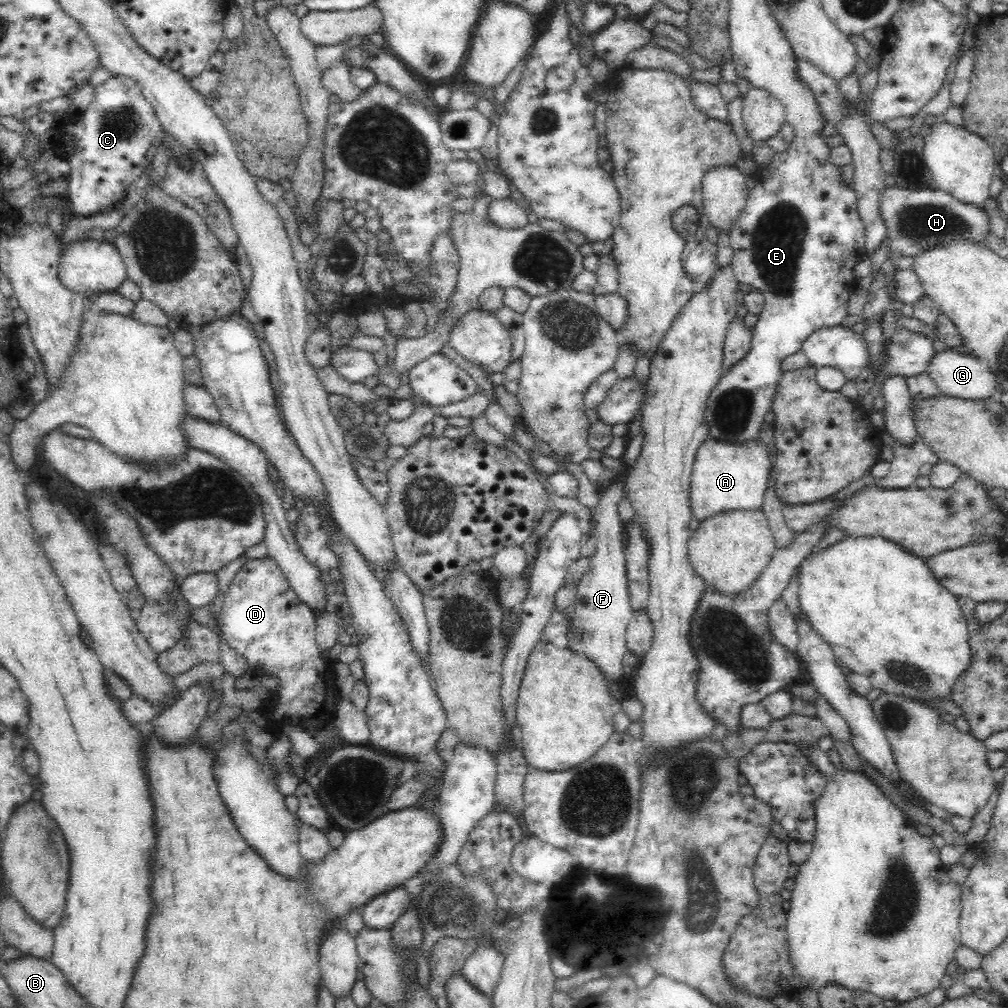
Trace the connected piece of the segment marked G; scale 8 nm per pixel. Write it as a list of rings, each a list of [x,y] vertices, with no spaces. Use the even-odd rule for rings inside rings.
[[[950,350],[937,352],[929,364],[927,375],[938,385],[941,394],[946,395],[947,397],[954,397],[962,400],[985,401],[990,397],[999,399],[1001,394],[999,390],[999,382],[997,381],[996,376],[993,375],[990,367],[985,361],[976,358],[972,354],[968,355]]]

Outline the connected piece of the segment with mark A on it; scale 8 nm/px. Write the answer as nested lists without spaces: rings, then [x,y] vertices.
[[[707,439],[698,448],[693,465],[689,496],[691,514],[701,523],[704,520],[708,520],[708,518],[714,518],[716,514],[728,514],[732,510],[761,509],[764,492],[767,489],[770,468],[771,461],[762,442],[748,442],[744,443],[744,446],[739,446],[738,443],[718,442]]]

